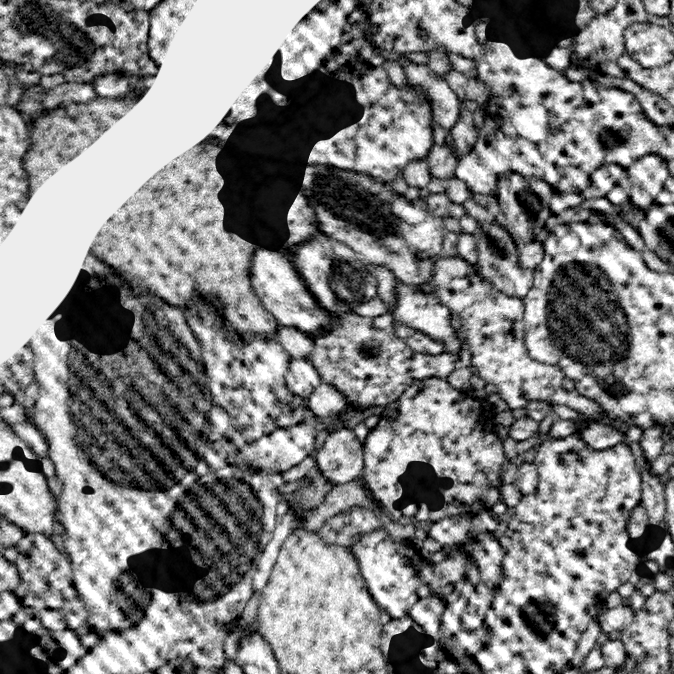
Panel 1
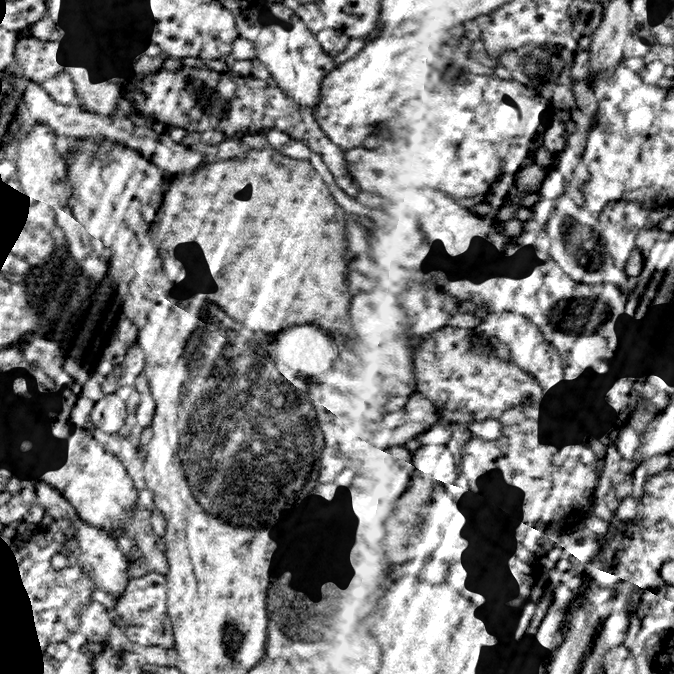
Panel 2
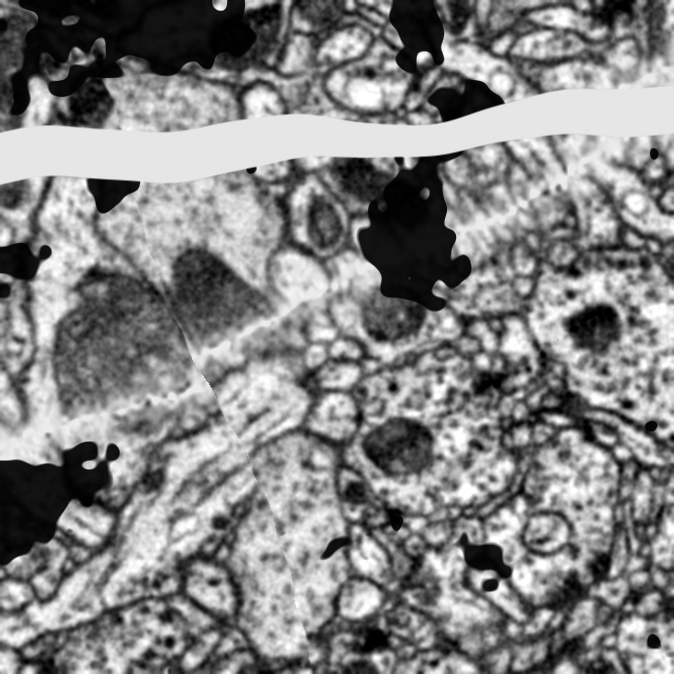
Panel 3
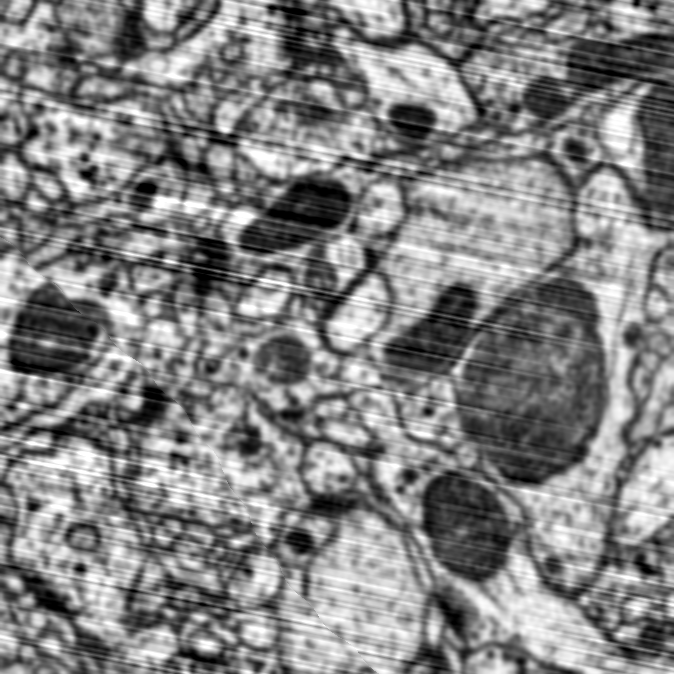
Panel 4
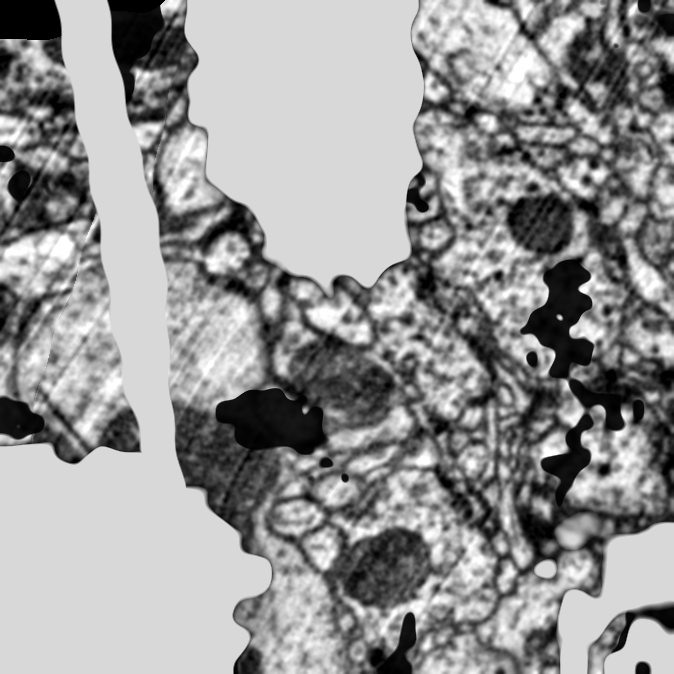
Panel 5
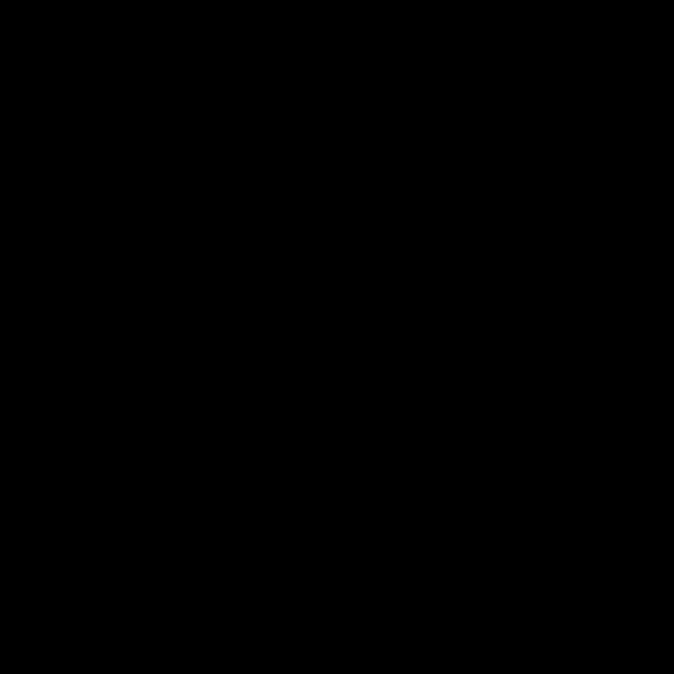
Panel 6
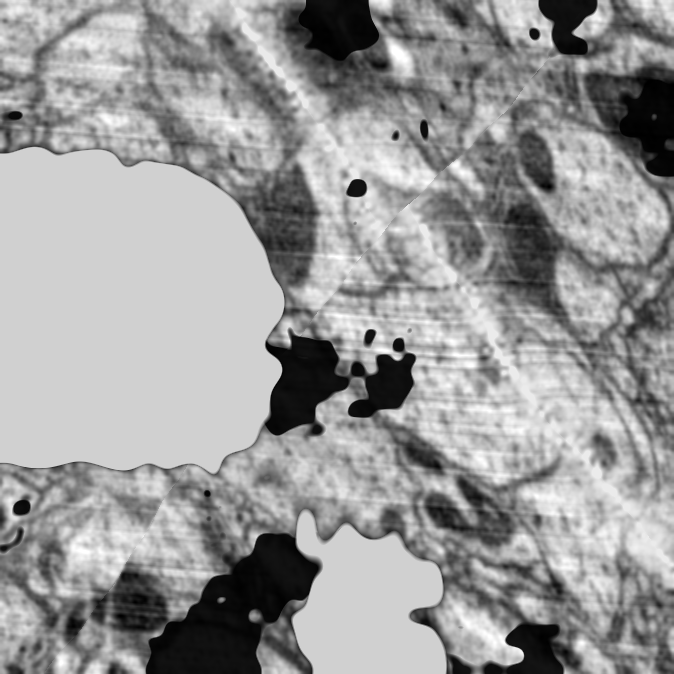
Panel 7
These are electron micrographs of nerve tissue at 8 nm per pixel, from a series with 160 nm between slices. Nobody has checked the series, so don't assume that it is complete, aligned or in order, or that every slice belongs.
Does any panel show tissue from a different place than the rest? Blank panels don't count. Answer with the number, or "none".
7

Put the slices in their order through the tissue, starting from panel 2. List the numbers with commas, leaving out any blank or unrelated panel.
2, 1, 4, 3, 5

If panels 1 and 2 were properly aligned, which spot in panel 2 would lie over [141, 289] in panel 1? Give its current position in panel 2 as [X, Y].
[229, 318]

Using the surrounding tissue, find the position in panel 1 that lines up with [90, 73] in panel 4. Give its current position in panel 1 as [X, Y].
[565, 58]

